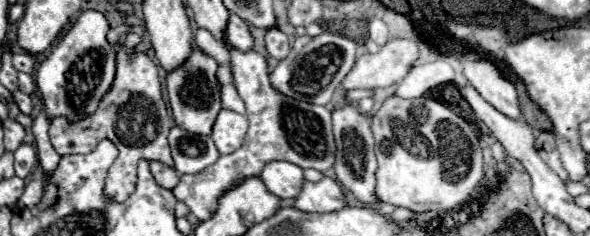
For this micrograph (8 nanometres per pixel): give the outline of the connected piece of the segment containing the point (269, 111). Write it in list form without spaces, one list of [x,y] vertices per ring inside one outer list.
[[[230,50],[230,64],[234,72],[234,84],[238,88],[240,98],[246,104],[246,116],[250,120],[250,128],[244,144],[236,152],[220,156],[212,166],[206,166],[198,174],[180,176],[180,184],[172,190],[176,200],[184,202],[198,220],[208,220],[214,214],[218,198],[228,188],[232,188],[234,184],[238,184],[248,176],[260,176],[266,162],[286,160],[300,168],[316,168],[324,172],[332,168],[336,160],[336,144],[330,122],[332,112],[326,106],[296,102],[274,90],[268,80],[266,58],[260,56],[258,52],[242,54]]]

